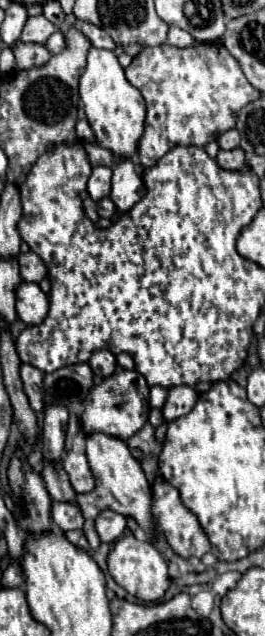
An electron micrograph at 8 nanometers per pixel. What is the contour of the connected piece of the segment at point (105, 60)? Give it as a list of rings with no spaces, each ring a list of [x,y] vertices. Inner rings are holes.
[[[91,47],[87,55],[87,67],[79,83],[81,101],[85,103],[87,121],[95,133],[95,141],[111,151],[117,159],[129,159],[135,155],[139,139],[145,129],[145,101],[139,89],[135,89],[123,73],[123,67],[117,61],[117,55],[109,49]]]

